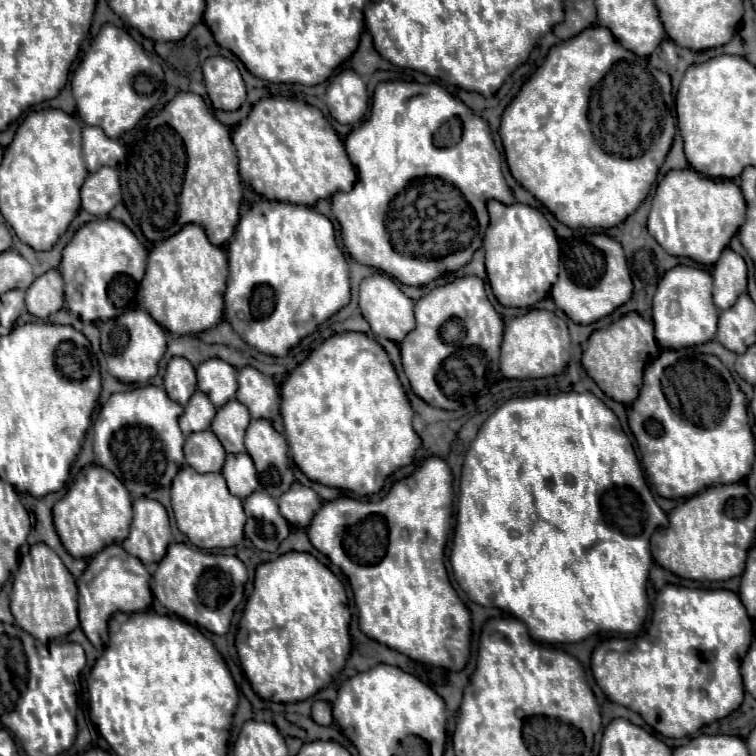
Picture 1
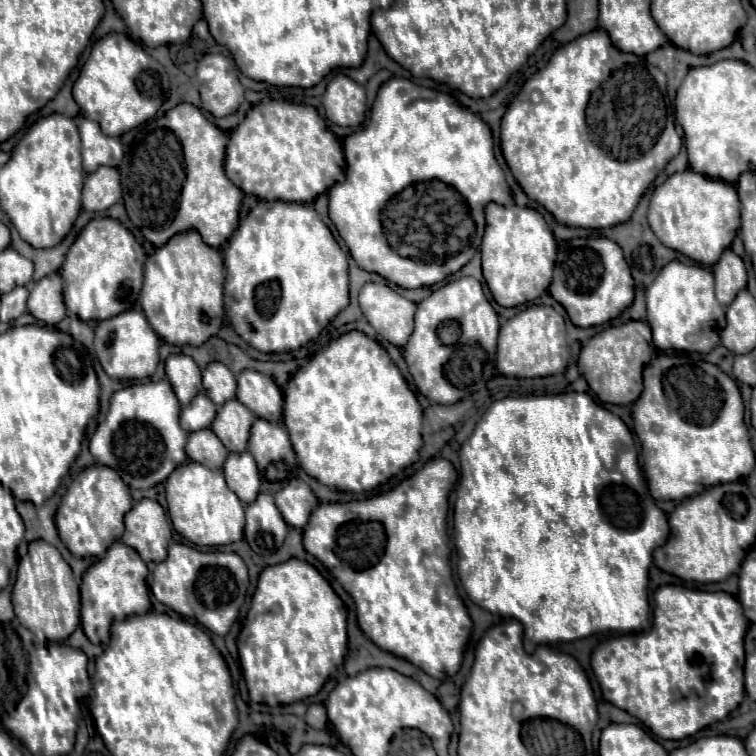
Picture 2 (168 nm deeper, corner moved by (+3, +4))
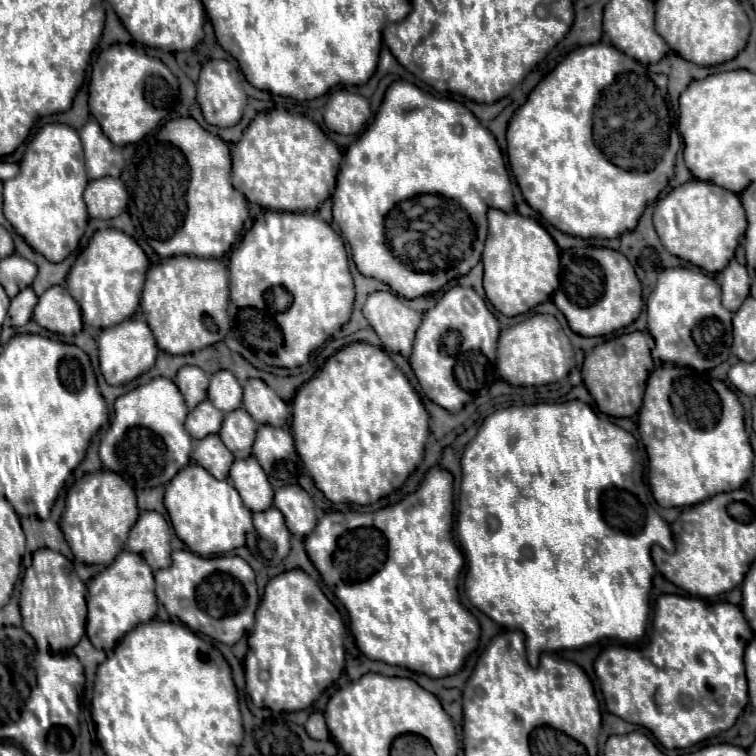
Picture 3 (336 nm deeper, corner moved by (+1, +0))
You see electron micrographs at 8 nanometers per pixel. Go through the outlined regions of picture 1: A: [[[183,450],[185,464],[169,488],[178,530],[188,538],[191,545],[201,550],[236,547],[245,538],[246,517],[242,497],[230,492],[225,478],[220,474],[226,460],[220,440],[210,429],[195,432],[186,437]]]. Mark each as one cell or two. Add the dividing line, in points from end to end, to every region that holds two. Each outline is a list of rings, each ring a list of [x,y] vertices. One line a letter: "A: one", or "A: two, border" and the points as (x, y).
A: two, border (185, 464), (200, 472), (219, 473)

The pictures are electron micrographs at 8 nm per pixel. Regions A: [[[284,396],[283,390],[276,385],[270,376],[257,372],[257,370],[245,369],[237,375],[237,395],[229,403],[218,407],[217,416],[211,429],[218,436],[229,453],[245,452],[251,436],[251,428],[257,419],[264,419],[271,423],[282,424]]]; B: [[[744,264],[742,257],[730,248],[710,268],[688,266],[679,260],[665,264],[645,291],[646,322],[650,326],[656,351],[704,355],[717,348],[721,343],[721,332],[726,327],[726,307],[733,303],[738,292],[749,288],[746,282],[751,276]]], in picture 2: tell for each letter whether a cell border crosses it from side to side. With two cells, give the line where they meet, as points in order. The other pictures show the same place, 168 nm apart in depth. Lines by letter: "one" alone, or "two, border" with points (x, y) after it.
A: two, border (234, 399), (243, 403), (257, 418)
B: two, border (710, 268), (714, 279), (715, 298), (725, 308)

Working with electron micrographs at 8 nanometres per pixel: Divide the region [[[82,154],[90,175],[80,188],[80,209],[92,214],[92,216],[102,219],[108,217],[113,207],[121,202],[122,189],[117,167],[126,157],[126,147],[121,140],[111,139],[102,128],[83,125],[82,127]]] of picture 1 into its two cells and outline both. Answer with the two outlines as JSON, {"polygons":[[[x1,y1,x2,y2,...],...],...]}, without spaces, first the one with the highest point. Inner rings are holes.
{"polygons":[[[83,125,82,154,87,170,94,173,102,166,117,169,126,157,126,147,121,140,106,136,102,128]],[[102,166,90,173,80,188,80,209,102,219,120,203,122,189,117,169]]]}

